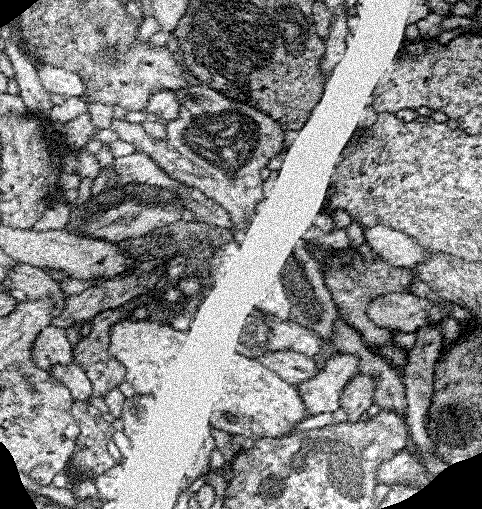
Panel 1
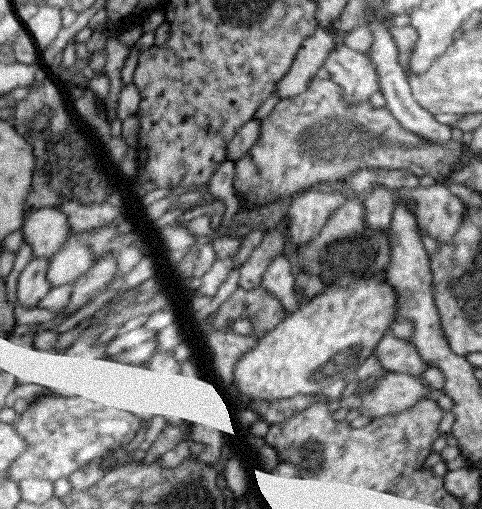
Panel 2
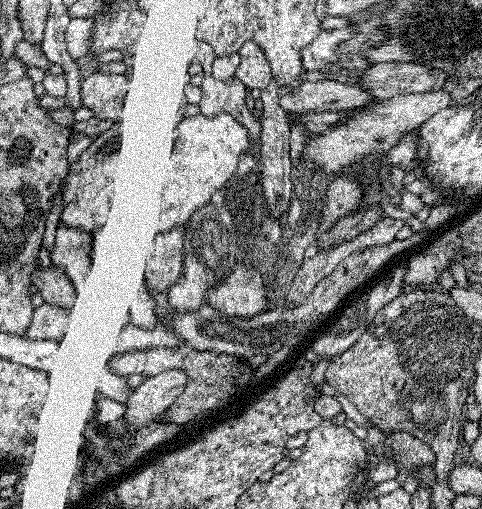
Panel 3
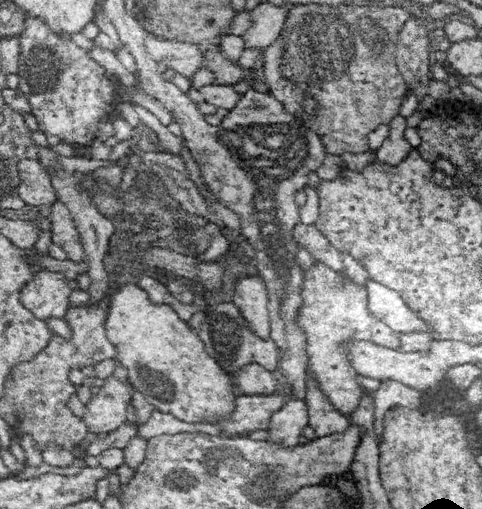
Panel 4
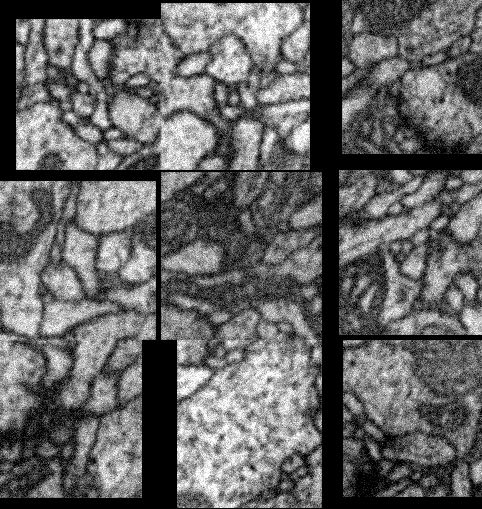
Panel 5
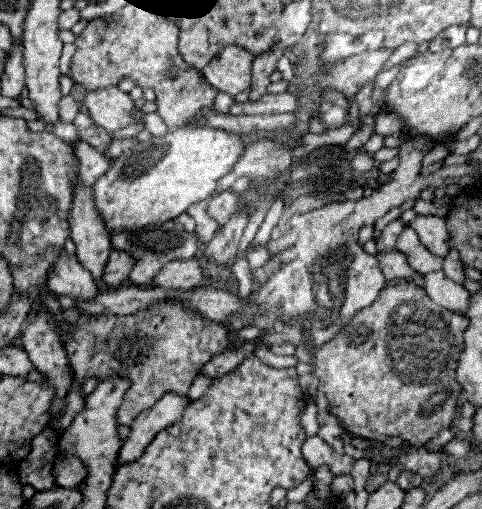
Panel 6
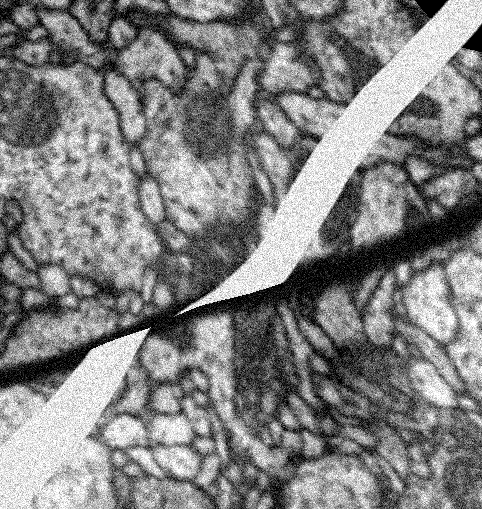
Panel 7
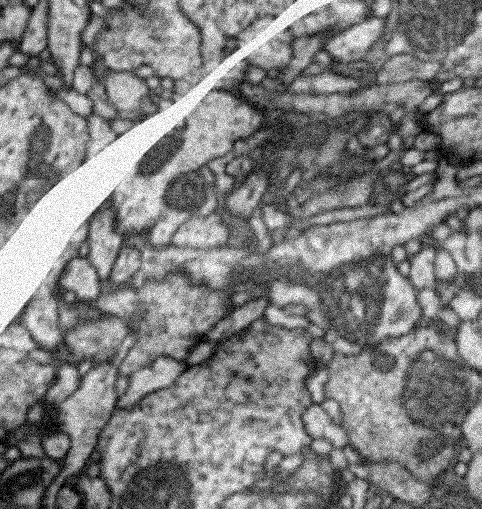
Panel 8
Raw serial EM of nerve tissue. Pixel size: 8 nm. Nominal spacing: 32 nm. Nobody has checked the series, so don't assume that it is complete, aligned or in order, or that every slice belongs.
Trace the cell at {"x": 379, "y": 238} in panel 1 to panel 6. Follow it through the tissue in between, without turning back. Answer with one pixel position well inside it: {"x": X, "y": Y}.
{"x": 150, "y": 424}

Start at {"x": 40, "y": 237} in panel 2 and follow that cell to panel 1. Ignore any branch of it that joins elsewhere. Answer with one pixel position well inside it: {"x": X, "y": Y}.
{"x": 164, "y": 3}

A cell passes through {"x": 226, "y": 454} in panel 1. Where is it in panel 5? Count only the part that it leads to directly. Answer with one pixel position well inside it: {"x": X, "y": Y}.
{"x": 124, "y": 148}

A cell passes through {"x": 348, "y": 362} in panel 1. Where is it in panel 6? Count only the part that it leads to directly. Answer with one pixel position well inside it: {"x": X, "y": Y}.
{"x": 89, "y": 231}

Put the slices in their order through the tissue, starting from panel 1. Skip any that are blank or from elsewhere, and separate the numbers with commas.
1, 3, 5, 4, 8, 6, 7, 2

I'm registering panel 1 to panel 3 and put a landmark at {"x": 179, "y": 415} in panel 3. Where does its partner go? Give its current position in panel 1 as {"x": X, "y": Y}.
{"x": 413, "y": 279}

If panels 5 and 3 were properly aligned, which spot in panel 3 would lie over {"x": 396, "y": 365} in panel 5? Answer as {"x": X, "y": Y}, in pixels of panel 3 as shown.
{"x": 381, "y": 357}

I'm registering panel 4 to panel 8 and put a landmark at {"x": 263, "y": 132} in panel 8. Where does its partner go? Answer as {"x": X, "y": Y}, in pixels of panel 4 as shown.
{"x": 135, "y": 275}

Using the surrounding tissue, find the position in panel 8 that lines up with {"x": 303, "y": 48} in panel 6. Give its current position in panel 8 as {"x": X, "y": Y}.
{"x": 362, "y": 67}

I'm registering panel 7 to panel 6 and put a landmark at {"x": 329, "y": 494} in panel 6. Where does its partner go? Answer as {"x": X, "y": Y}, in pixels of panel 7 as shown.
{"x": 8, "y": 276}

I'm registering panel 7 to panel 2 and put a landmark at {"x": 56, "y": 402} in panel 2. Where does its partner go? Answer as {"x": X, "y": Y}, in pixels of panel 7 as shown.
{"x": 291, "y": 486}

